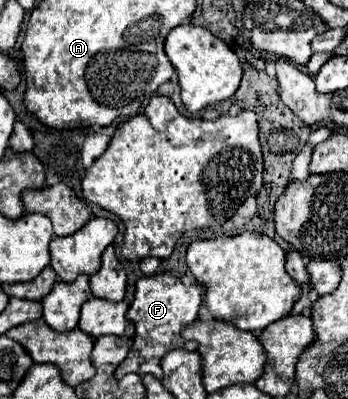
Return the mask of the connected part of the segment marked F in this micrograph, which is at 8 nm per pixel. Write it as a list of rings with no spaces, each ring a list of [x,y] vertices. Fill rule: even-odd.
[[[170,273],[138,279],[136,297],[126,315],[136,325],[136,335],[128,357],[116,369],[116,377],[120,379],[126,373],[140,373],[140,375],[154,375],[162,379],[160,359],[168,351],[180,349],[180,347],[186,347],[188,351],[192,351],[196,345],[190,345],[188,341],[182,343],[182,329],[188,327],[198,317],[202,293],[204,293],[202,285],[184,285],[180,279],[172,277]]]

